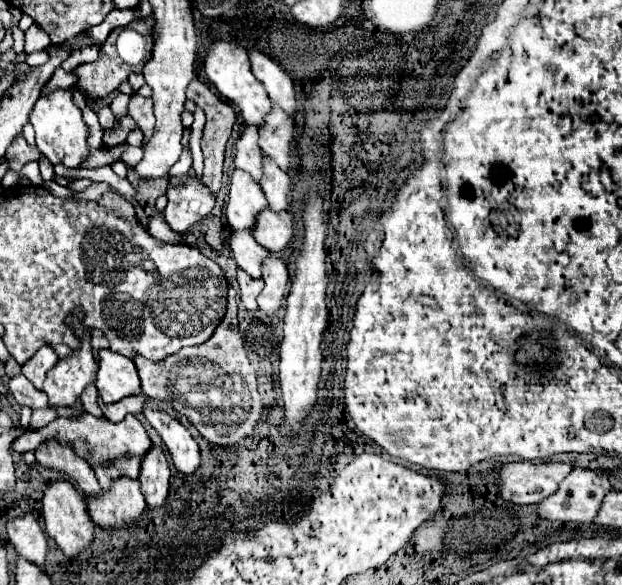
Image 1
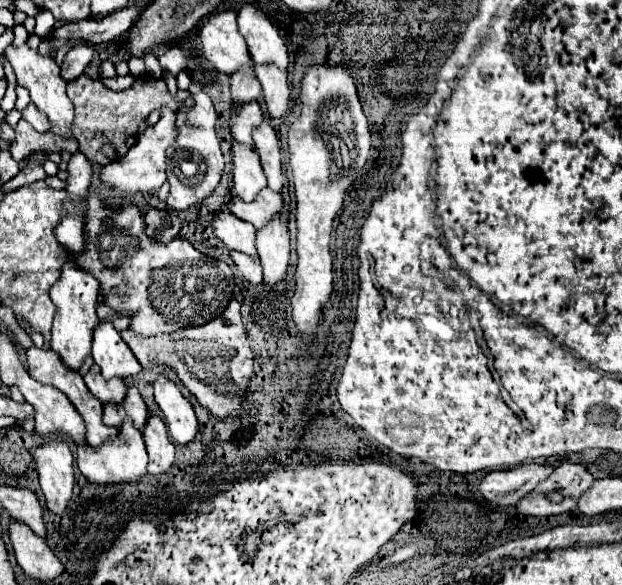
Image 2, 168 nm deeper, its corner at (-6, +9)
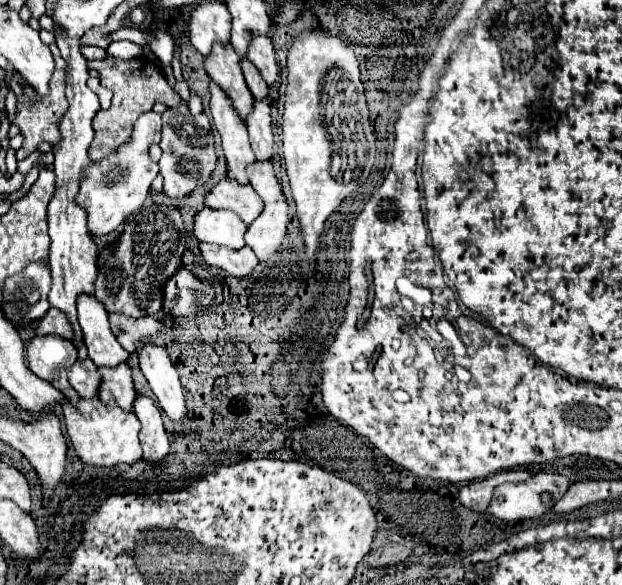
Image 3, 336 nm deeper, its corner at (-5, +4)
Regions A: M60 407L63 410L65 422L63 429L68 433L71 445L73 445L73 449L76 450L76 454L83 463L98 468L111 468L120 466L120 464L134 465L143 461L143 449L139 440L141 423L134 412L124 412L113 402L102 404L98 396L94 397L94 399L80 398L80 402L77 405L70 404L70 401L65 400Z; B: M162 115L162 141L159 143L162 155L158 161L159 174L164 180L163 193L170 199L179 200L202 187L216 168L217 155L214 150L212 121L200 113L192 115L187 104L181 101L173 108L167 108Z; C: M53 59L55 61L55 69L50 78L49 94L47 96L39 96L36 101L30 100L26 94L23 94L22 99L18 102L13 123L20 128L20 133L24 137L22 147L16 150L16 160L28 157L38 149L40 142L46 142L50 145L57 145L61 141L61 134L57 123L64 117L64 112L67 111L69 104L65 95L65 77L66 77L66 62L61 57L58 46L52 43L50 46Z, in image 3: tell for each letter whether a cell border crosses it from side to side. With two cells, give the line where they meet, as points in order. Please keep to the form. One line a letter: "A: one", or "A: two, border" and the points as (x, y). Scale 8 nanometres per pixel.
A: one
B: one
C: one

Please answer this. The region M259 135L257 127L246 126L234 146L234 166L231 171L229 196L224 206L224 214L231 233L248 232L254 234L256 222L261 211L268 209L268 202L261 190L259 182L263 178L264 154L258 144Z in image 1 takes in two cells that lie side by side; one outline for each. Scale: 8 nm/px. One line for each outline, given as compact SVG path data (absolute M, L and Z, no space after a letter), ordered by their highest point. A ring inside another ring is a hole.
M246 126L234 146L234 166L251 175L253 181L260 182L263 178L264 154L258 144L257 127Z
M236 168L231 172L228 201L224 206L230 232L254 234L259 213L268 209L267 199L251 175Z

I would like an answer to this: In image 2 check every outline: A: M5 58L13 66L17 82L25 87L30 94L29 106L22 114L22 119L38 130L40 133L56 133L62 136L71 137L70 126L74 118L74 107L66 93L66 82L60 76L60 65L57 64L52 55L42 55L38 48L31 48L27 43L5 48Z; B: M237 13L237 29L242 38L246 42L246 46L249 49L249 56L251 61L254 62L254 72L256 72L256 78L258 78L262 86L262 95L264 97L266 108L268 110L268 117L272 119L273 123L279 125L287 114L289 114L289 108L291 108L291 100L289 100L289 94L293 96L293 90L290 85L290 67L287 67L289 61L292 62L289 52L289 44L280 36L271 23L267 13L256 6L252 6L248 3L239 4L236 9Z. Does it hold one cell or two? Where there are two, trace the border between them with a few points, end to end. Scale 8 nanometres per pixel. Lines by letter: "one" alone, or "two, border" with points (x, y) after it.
A: two, border (30, 102), (48, 118), (51, 131)
B: two, border (254, 65), (257, 63), (273, 62), (288, 72)

